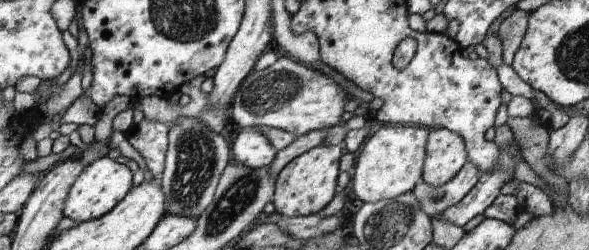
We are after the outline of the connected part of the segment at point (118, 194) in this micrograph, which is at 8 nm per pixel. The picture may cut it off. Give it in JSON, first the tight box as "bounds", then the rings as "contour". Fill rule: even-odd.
{"bounds":[65,156,133,223],"contour":[[[107,156],[94,160],[85,167],[79,178],[75,180],[75,184],[71,186],[70,195],[67,196],[65,216],[82,223],[111,212],[131,190],[131,176],[133,172],[125,166],[125,162],[116,162]]]}

